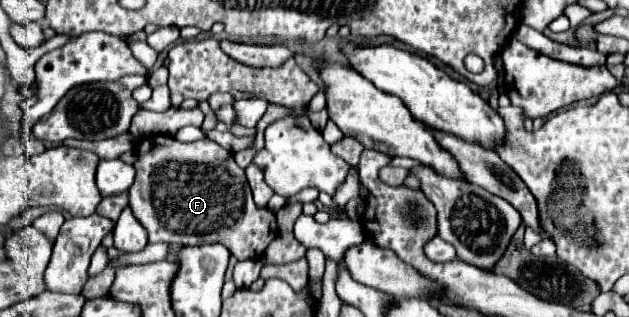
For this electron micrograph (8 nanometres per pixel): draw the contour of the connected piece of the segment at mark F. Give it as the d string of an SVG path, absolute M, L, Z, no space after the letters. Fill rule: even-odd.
M163 134L159 136L149 136L149 138L143 138L139 144L137 144L137 156L139 160L135 162L135 184L131 184L129 188L129 206L135 214L135 218L141 222L141 226L147 230L149 234L149 244L155 244L155 242L167 242L167 244L179 244L179 246L197 246L197 244L213 244L213 242L221 242L223 246L229 248L229 252L237 258L237 260L259 260L265 252L265 248L275 240L277 236L277 224L275 224L275 214L269 210L269 208L259 208L255 206L253 202L253 196L251 196L251 190L249 190L249 184L247 184L247 178L245 178L245 172L235 164L233 160L233 154L225 148L221 148L219 144L211 142L211 140L197 140L197 142L189 142L189 144L183 144L175 138L165 138Z

